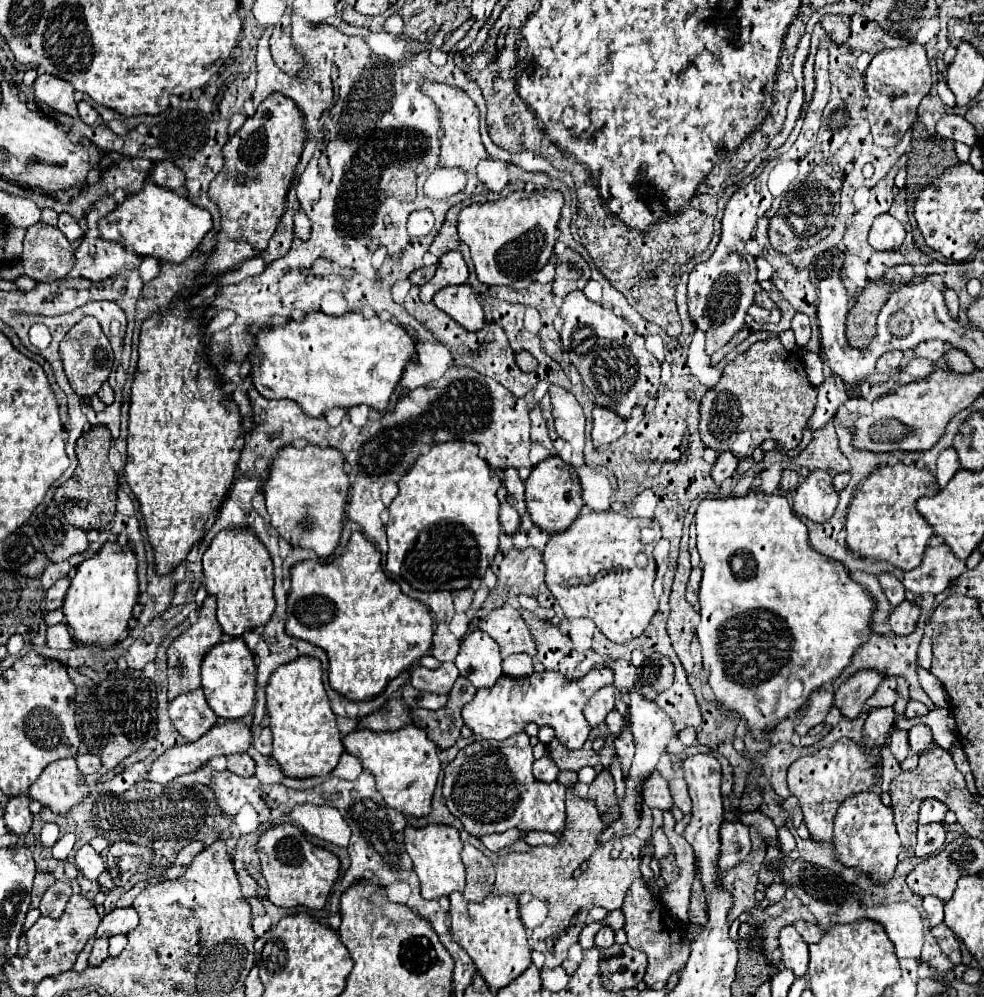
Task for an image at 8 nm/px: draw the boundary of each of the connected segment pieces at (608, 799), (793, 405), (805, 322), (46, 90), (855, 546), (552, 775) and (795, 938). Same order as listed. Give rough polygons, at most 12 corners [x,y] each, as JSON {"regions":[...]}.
{"regions":[[[603,769],[589,785],[601,817],[611,825],[619,815],[611,773]],[[779,337],[701,399],[707,447],[799,445],[817,387]],[[797,313],[791,331],[799,347],[805,347],[811,337],[809,317]],[[37,75],[35,101],[57,113],[77,117],[71,83]],[[879,465],[847,511],[847,547],[899,569],[921,563],[931,525],[915,509],[937,479]],[[549,755],[533,763],[533,773],[549,783],[557,779],[555,767]],[[793,925],[779,933],[781,963],[805,977],[809,951]]]}

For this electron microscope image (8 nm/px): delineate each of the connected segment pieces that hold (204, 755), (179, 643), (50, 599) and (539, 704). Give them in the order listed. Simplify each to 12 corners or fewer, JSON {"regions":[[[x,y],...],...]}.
{"regions":[[[241,721],[211,727],[193,743],[159,755],[147,779],[167,785],[215,755],[247,753]],[[215,597],[167,649],[169,699],[201,687],[201,661],[223,631]],[[59,579],[47,589],[45,609],[61,609],[69,579]],[[607,665],[569,681],[501,675],[461,715],[479,739],[551,725],[567,749],[591,731],[583,707],[613,683]]]}

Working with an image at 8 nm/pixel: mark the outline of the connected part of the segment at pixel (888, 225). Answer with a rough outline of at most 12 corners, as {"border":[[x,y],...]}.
{"border":[[889,213],[879,215],[869,231],[877,251],[899,249],[903,225]]}

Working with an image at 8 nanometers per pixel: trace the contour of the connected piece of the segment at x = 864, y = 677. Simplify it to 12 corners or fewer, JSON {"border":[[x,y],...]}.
{"border":[[851,675],[835,693],[835,705],[847,719],[861,713],[883,675]]}

